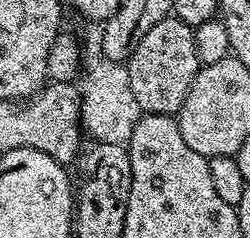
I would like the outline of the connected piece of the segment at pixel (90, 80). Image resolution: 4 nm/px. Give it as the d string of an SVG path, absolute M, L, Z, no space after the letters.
M95 40L91 50L89 46L89 53L85 58L85 75L81 84L83 129L86 137L92 143L130 143L133 136L133 128L141 116L141 111L137 104L137 96L133 96L133 88L129 85L129 72L126 65L105 57L102 41Z

